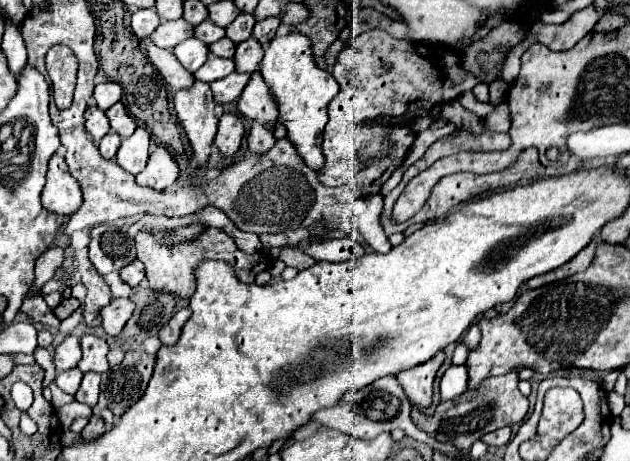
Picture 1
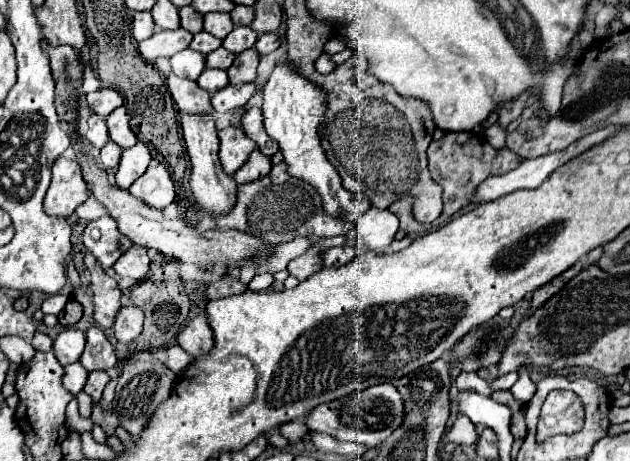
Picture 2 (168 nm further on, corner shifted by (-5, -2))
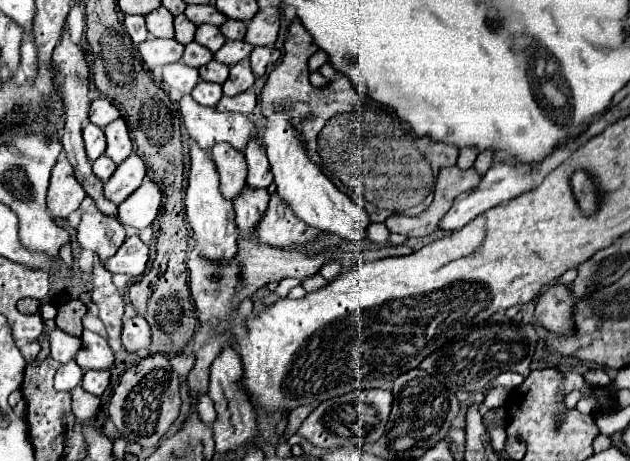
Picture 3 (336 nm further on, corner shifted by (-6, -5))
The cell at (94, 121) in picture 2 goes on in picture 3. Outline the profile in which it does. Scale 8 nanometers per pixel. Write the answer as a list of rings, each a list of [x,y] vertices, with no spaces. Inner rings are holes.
[[[87,123],[83,127],[83,141],[85,141],[85,151],[89,161],[95,161],[105,153],[105,135],[103,135],[103,129],[99,129],[97,125]]]

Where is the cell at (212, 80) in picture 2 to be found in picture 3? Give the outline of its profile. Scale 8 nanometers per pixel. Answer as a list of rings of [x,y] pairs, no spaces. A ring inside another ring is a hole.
[[[199,81],[199,85],[191,91],[191,95],[193,95],[193,99],[195,99],[199,105],[215,107],[217,101],[223,97],[223,91],[221,91],[221,85],[217,85],[217,83]]]

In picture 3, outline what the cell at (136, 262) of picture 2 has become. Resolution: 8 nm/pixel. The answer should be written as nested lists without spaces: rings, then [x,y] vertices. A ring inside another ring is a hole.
[[[129,235],[117,249],[117,253],[109,257],[103,265],[111,273],[127,273],[131,277],[139,277],[145,271],[147,259],[149,259],[147,245],[137,235]]]

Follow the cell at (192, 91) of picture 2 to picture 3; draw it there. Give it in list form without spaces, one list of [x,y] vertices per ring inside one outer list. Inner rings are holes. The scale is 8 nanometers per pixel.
[[[185,95],[179,105],[181,105],[181,115],[183,115],[183,123],[185,123],[189,137],[205,151],[211,151],[211,147],[217,143],[229,143],[229,145],[233,145],[233,149],[245,153],[245,145],[251,139],[257,141],[261,147],[265,147],[263,137],[257,133],[255,123],[251,123],[247,119],[247,115],[243,115],[243,113],[219,113],[215,107],[199,105],[197,101],[193,101],[191,95]]]

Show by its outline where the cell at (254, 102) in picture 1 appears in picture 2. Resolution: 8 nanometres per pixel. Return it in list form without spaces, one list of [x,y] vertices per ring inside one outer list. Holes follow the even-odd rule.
[[[252,106],[244,112],[242,116],[242,126],[244,132],[256,142],[256,146],[266,154],[266,156],[274,156],[278,152],[276,142],[272,142],[272,138],[268,138],[266,130],[264,130],[264,116],[260,114],[258,106]]]

